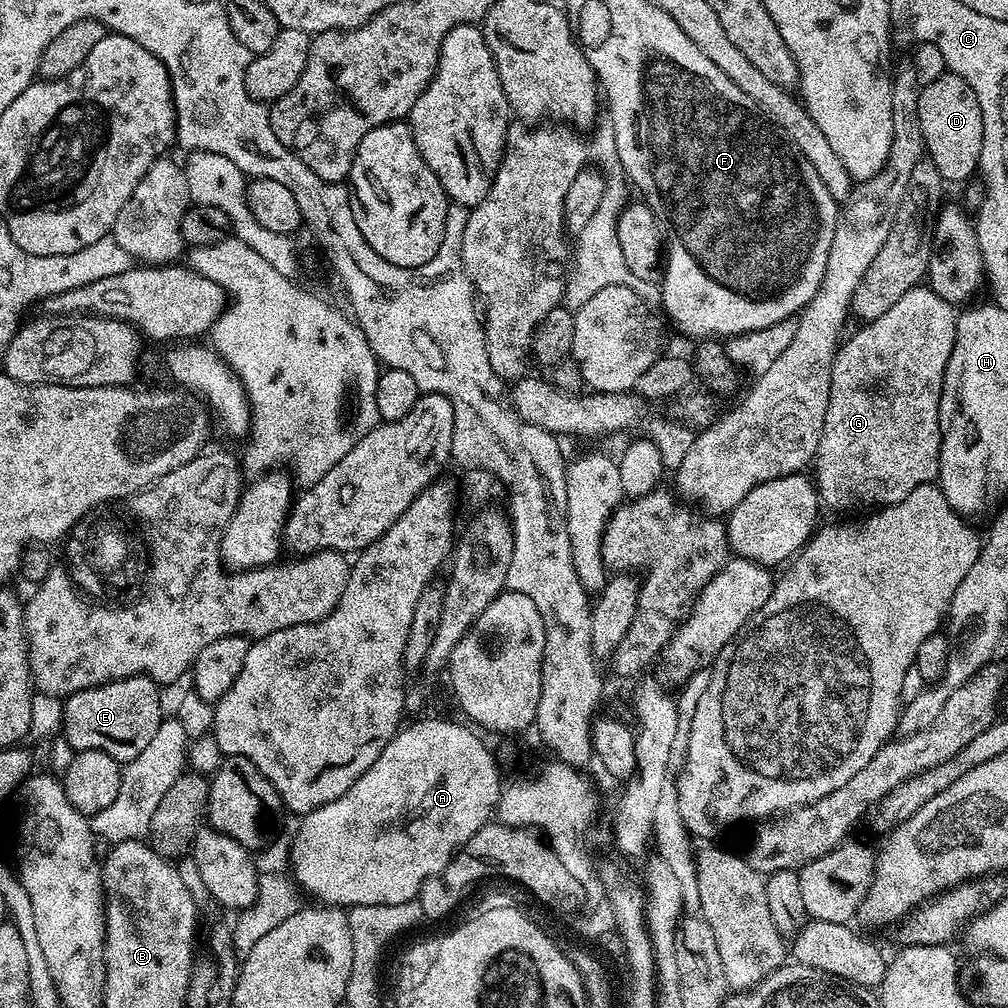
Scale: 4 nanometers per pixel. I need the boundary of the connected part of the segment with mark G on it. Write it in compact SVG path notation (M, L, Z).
M927 286L911 288L886 314L867 321L836 350L830 378L830 406L814 461L814 483L825 509L876 510L902 502L916 486L931 484L940 474L940 399L946 362L954 350L958 312Z

